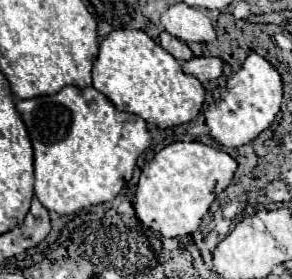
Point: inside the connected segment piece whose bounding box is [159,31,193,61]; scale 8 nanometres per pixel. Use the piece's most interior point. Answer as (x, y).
(179, 50)

